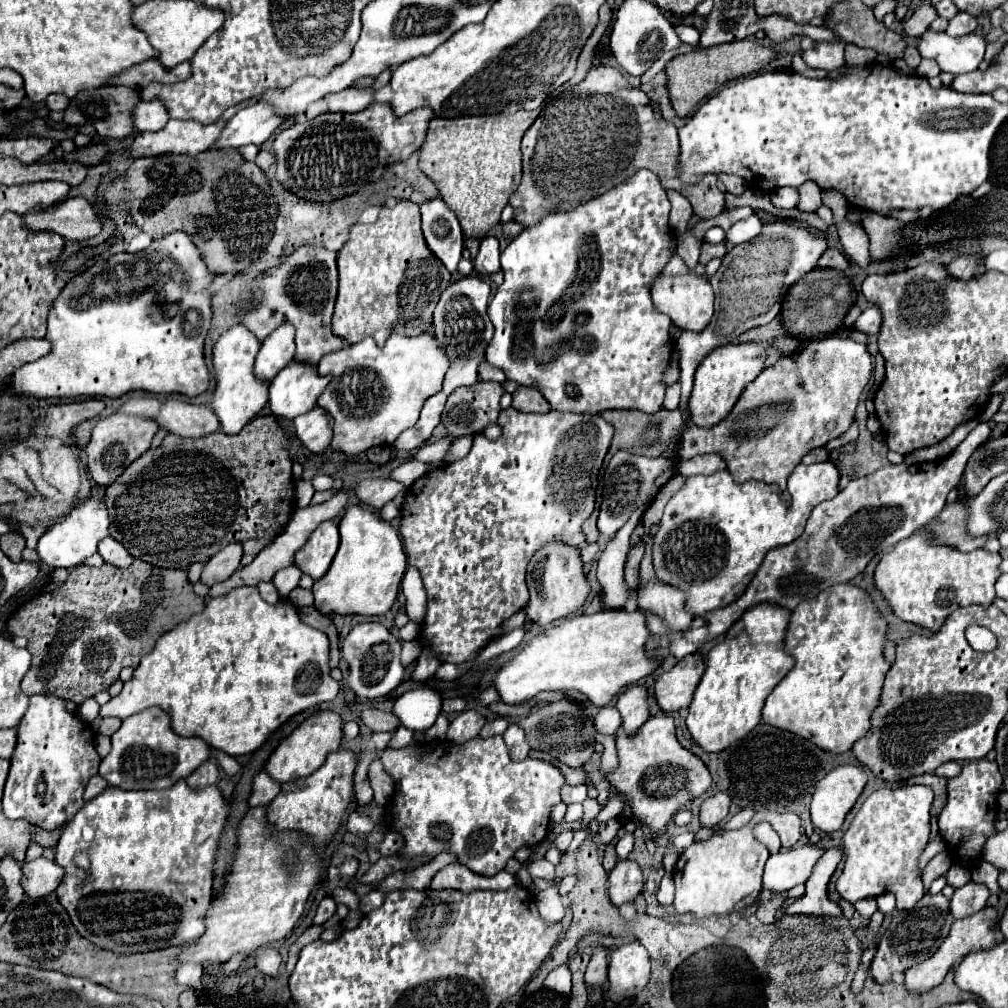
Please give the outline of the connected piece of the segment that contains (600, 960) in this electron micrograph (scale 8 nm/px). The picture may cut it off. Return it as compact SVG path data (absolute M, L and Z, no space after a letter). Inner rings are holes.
M596 947L592 951L592 959L588 963L588 969L586 969L586 985L596 989L596 987L604 987L606 985L606 967L608 967L608 959L606 959L606 949L602 947Z

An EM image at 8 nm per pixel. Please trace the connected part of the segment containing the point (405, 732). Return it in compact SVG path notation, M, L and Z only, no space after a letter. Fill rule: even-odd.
M400 725L400 727L394 731L392 739L390 739L390 747L406 747L408 743L412 743L412 735L414 735L412 729Z

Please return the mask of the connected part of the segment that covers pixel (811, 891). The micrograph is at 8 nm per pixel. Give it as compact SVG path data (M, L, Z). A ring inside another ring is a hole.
M828 849L820 857L820 861L816 863L812 875L808 877L804 897L796 899L794 903L790 903L790 907L786 907L786 913L840 919L842 917L842 909L836 903L828 901L828 895L826 895L828 879L832 877L832 873L838 867L840 859L842 859L842 851L840 849Z

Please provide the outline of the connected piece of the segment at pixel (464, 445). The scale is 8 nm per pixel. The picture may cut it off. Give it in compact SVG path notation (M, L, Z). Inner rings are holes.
M472 435L458 437L458 439L452 443L452 447L450 447L448 455L444 457L444 463L452 463L452 461L462 459L462 457L464 457L464 455L470 451L470 447L472 447Z

